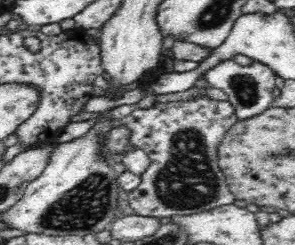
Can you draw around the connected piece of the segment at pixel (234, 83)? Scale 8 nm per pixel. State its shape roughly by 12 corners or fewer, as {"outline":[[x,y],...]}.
{"outline":[[229,59],[203,74],[228,95],[238,120],[274,102],[277,75],[252,60]]}

